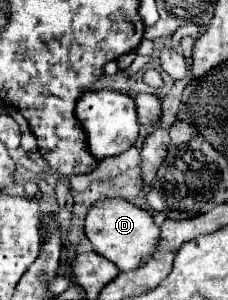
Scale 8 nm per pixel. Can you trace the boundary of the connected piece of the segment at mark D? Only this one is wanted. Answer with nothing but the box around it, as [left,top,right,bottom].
[86,199,160,271]

